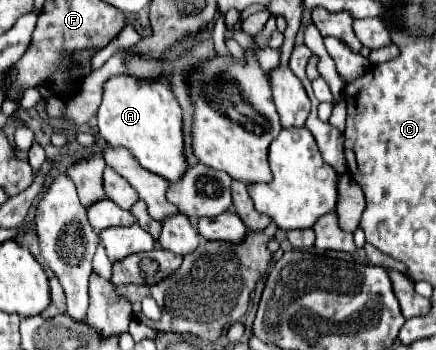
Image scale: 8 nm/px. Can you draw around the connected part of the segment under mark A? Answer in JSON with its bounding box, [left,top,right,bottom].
[98,74,188,184]

